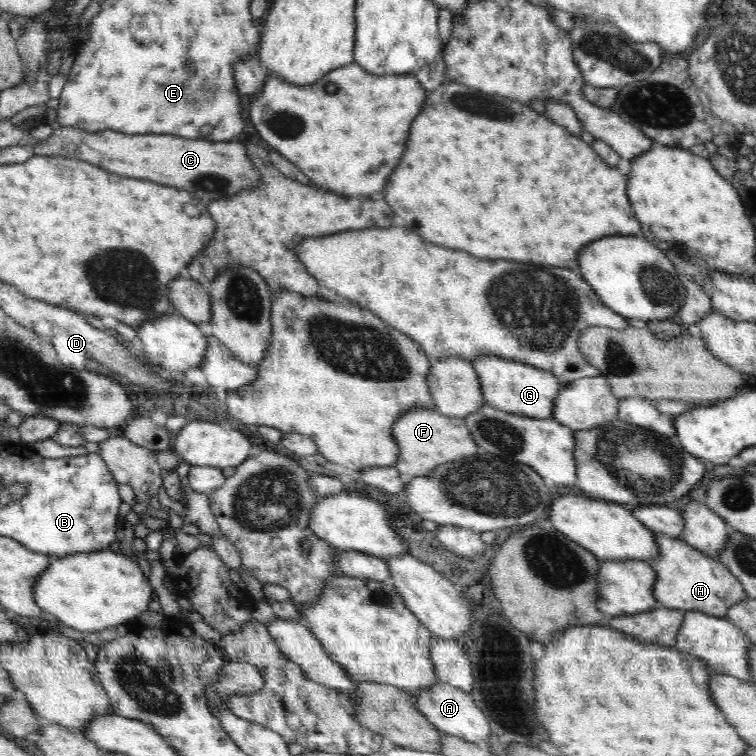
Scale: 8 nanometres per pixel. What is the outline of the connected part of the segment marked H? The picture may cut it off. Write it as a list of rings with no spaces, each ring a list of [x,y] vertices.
[[[656,534],[655,538],[660,554],[656,559],[644,562],[656,571],[656,582],[652,591],[655,600],[666,609],[702,612],[710,616],[724,617],[734,604],[748,599],[742,583],[716,558],[700,553],[681,539],[662,534]]]

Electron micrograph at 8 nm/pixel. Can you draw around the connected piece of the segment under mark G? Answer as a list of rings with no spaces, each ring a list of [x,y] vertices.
[[[478,356],[472,364],[480,379],[482,396],[490,406],[518,416],[553,418],[554,400],[563,384],[551,372],[498,356]]]

